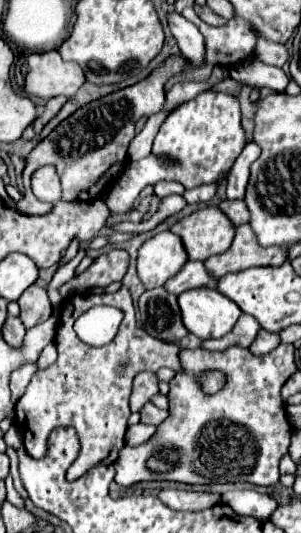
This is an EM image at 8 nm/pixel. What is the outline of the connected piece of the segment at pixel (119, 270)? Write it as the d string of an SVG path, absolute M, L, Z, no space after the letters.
M112 249L108 253L102 253L94 259L94 263L80 275L72 277L68 283L64 283L58 291L66 299L78 291L84 291L92 285L106 287L112 281L120 281L128 269L128 253L120 249Z

